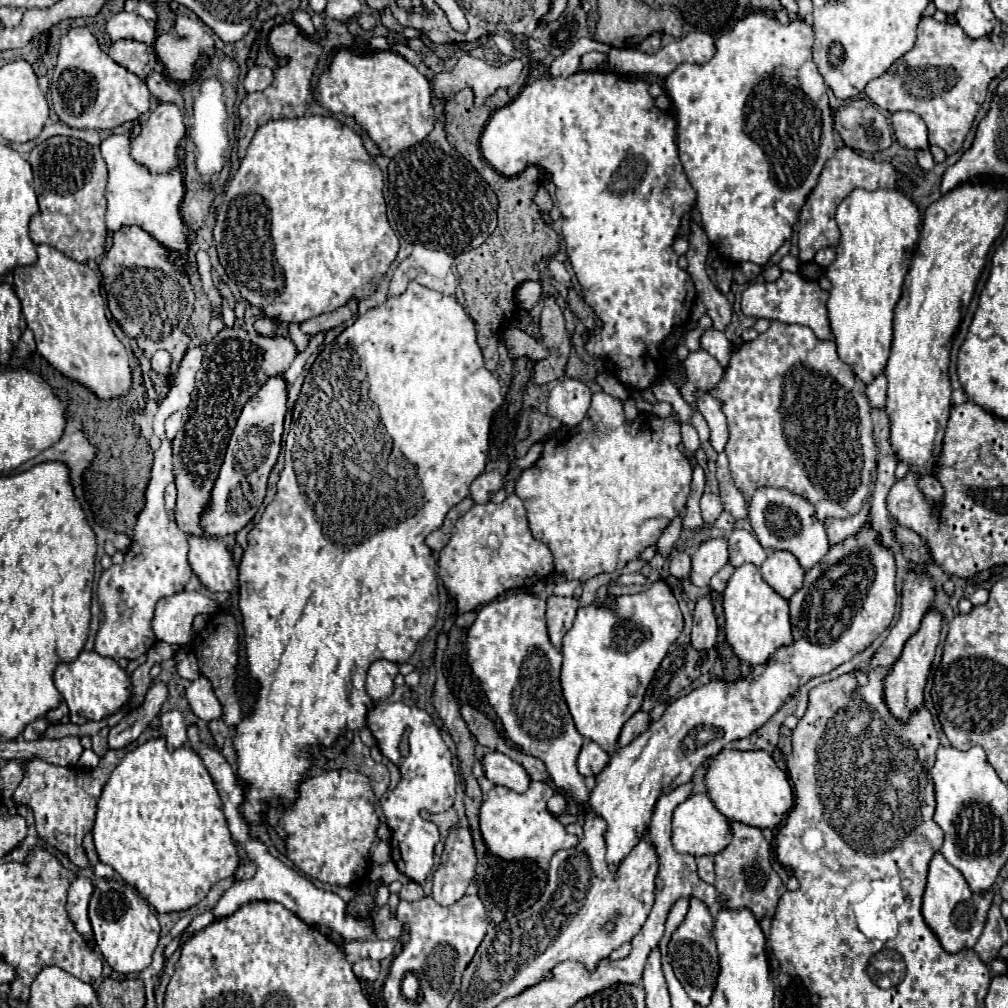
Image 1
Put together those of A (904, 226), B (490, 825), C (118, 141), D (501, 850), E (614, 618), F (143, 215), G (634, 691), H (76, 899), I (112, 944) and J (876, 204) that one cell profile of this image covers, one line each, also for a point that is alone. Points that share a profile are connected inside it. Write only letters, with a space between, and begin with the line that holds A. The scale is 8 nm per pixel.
A J
B D
C F
E G
H
I

